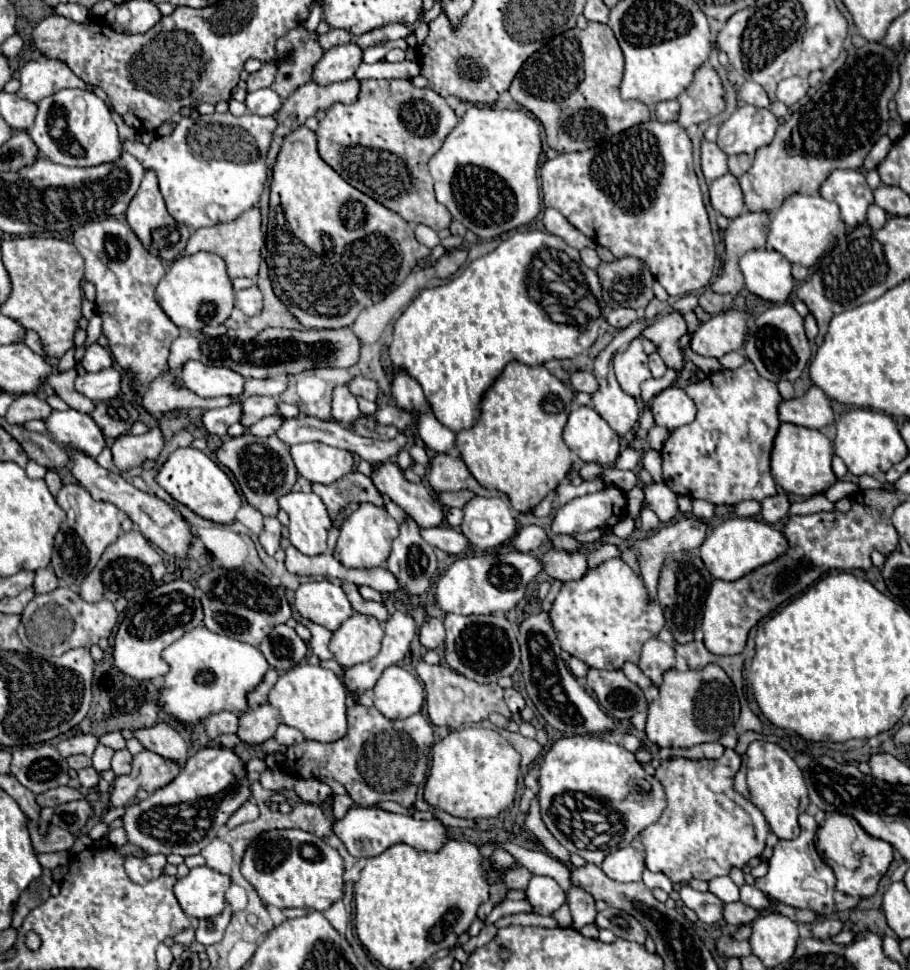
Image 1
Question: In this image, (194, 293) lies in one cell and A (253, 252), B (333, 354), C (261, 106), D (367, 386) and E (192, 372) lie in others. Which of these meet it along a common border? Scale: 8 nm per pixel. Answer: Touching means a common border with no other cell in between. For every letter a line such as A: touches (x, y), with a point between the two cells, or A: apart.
A: touches (215, 254)
B: touches (190, 332)
C: apart
D: apart
E: apart

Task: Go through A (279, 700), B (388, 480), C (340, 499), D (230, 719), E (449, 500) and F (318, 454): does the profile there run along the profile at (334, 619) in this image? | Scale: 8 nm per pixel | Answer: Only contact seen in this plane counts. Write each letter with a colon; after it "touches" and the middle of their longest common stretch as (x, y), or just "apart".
A: apart
B: apart
C: apart
D: apart
E: apart
F: apart

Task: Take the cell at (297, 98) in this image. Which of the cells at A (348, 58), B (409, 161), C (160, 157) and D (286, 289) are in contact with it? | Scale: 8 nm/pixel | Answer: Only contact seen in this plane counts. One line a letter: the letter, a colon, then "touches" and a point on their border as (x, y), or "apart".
A: touches (332, 82)
B: touches (344, 102)
C: touches (276, 126)
D: touches (291, 131)

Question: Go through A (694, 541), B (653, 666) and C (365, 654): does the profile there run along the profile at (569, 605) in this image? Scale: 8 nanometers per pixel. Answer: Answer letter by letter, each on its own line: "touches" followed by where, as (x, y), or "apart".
A: touches (647, 589)
B: touches (642, 647)
C: apart

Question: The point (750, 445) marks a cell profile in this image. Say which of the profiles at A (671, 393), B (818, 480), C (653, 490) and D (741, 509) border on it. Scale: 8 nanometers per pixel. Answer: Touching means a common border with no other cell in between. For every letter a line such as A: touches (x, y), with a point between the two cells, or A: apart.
A: touches (695, 413)
B: touches (770, 458)
C: touches (670, 488)
D: touches (744, 500)

